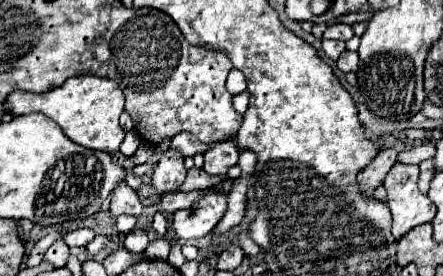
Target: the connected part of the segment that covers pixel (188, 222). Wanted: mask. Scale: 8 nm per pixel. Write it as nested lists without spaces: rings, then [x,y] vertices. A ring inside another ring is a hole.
[[[209,193],[187,211],[177,211],[171,221],[171,231],[181,241],[201,239],[209,235],[221,221],[227,209],[227,197],[221,193]]]

